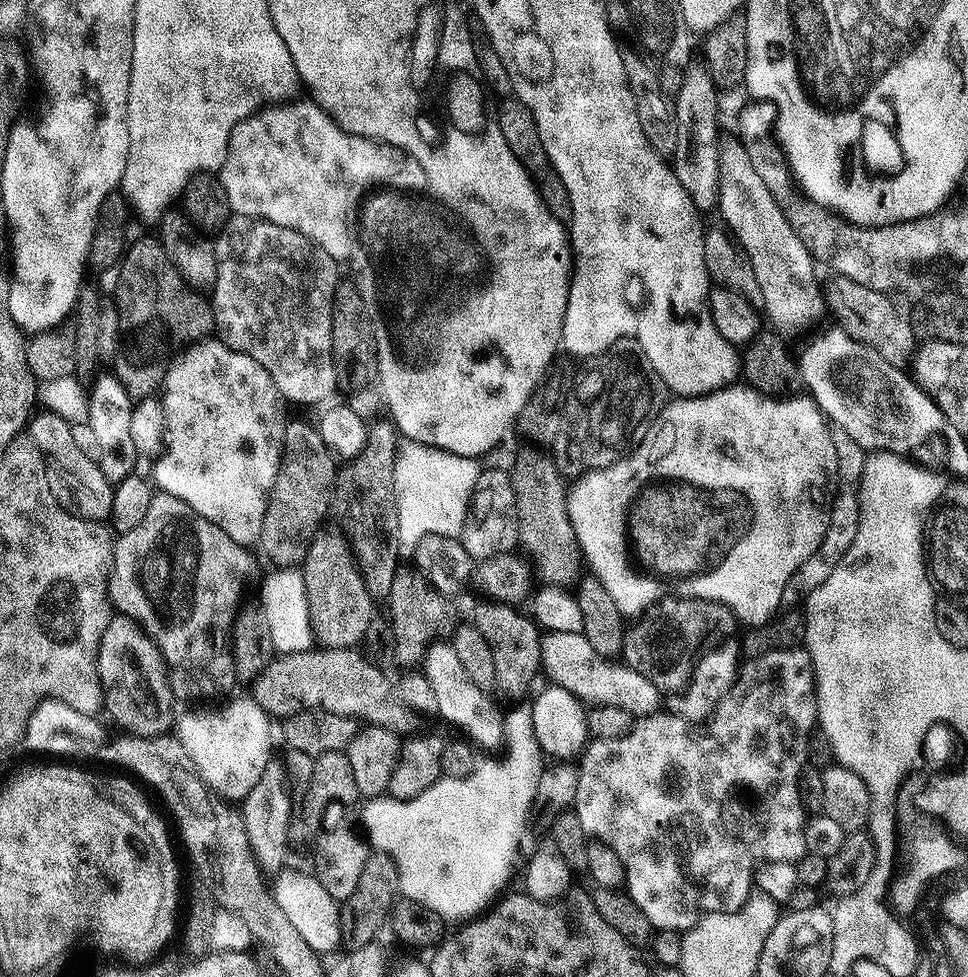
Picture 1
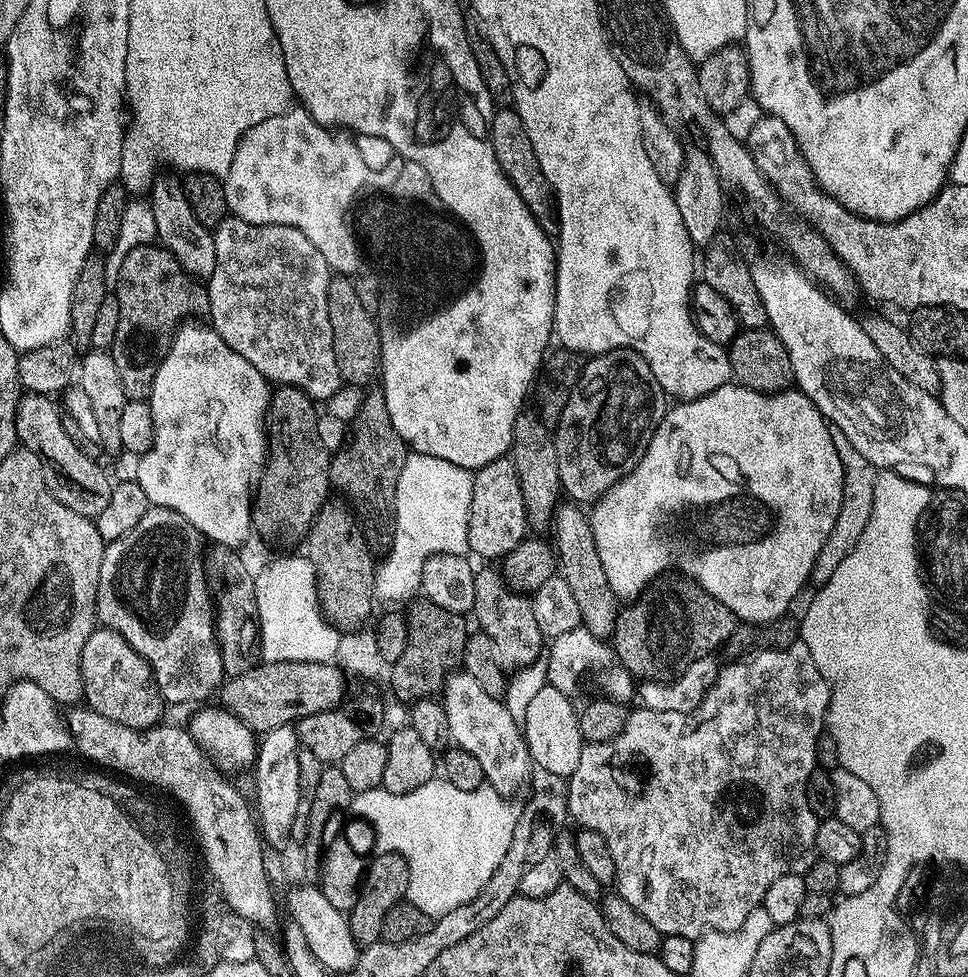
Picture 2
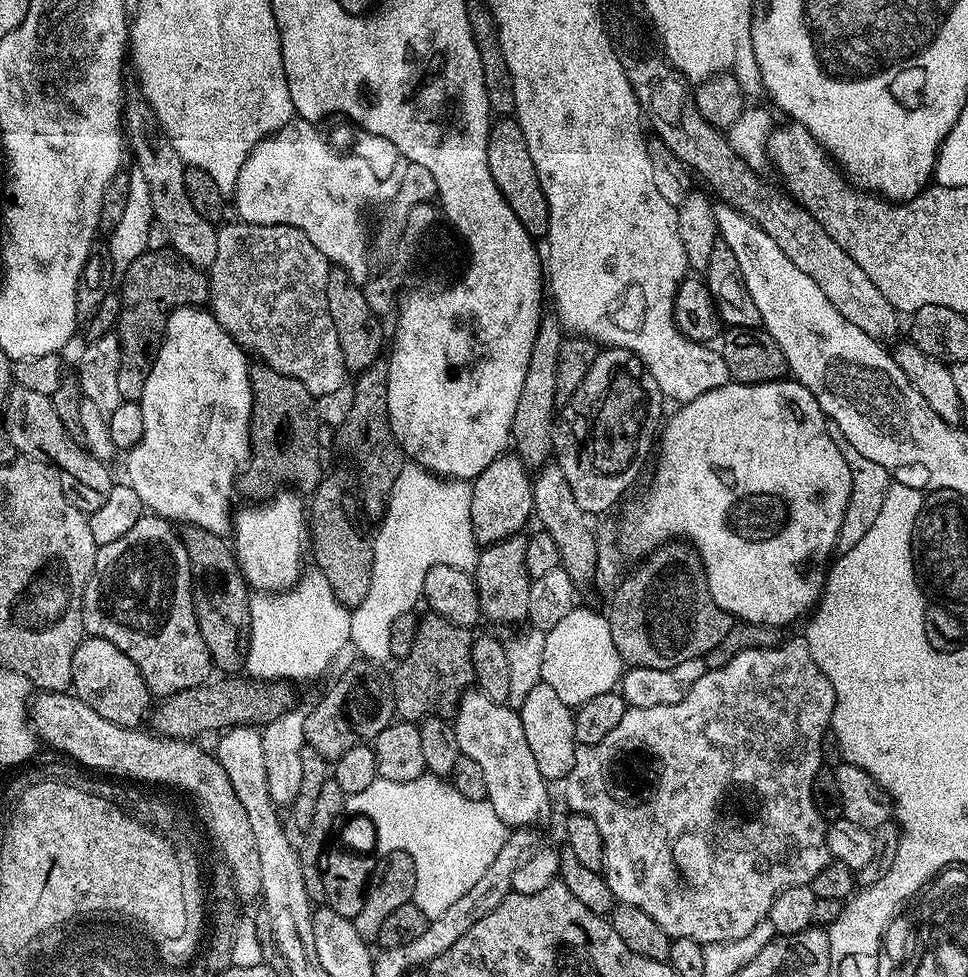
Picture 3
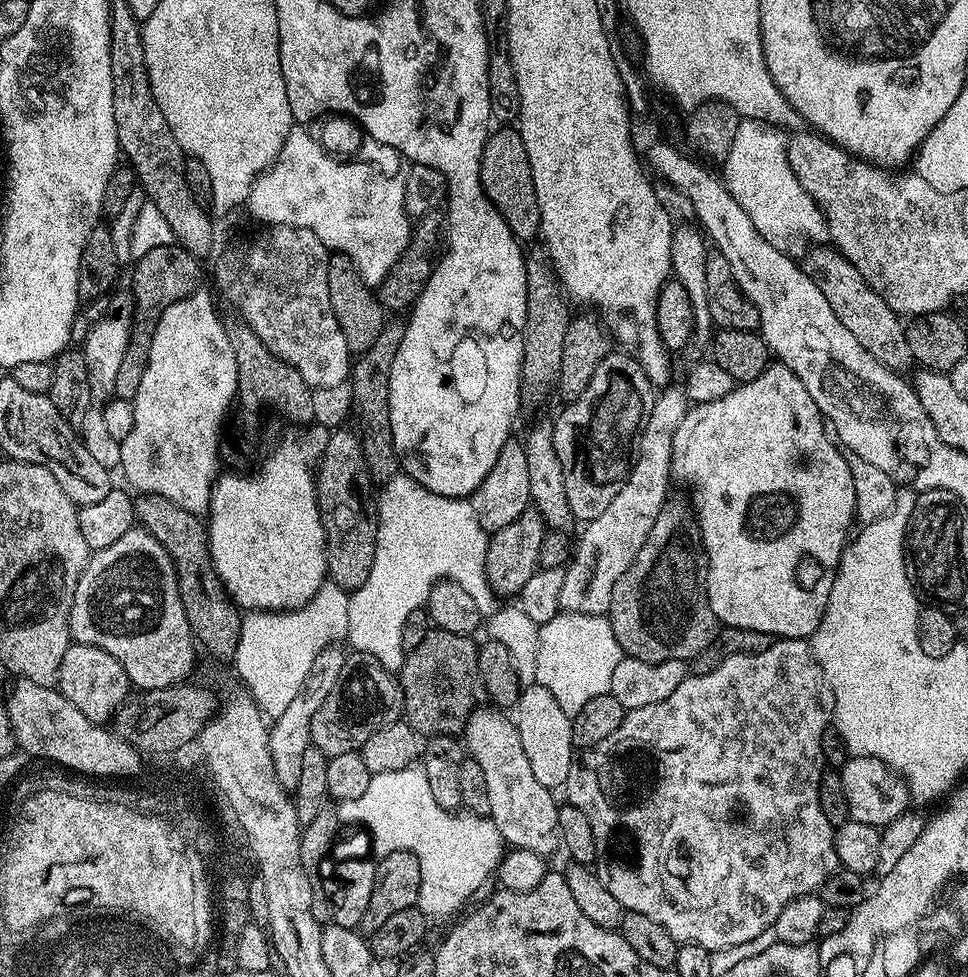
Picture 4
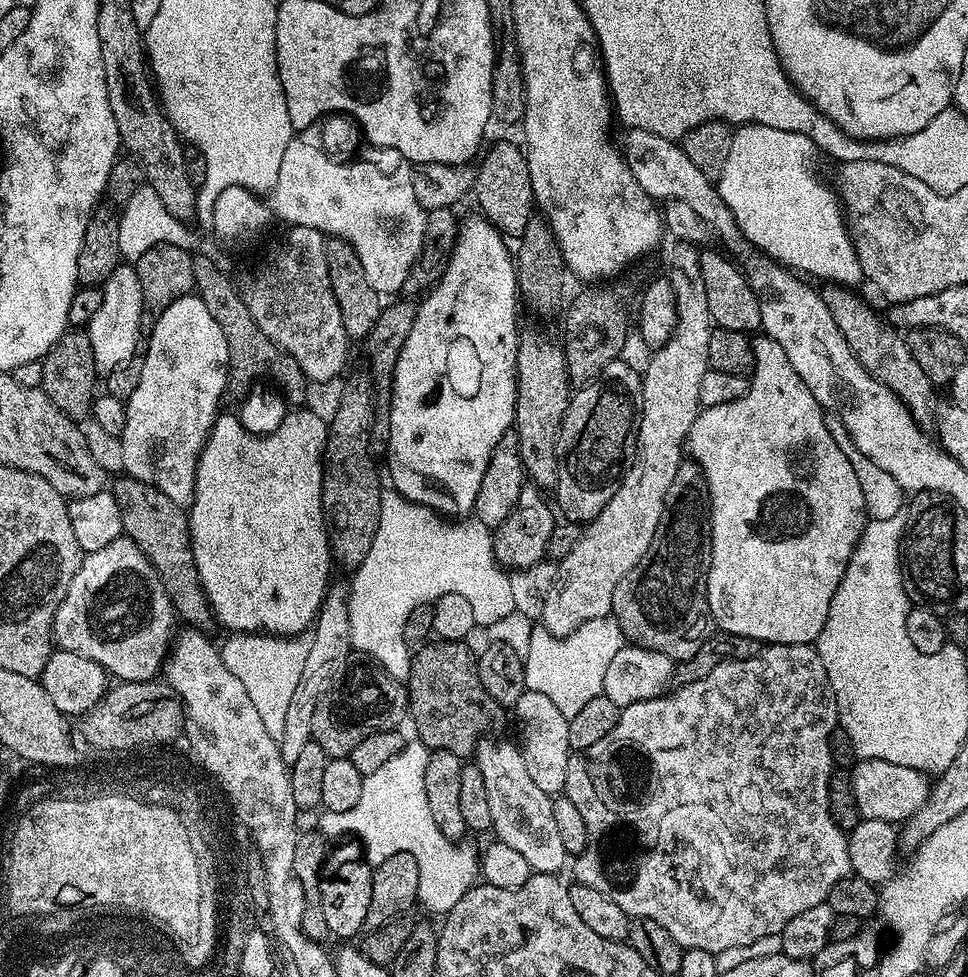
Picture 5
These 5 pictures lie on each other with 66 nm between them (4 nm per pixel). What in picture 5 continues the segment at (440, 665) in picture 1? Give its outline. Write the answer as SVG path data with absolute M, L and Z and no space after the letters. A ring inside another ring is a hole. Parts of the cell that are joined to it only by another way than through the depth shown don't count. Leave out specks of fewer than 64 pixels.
M484 738L476 746L474 763L482 770L486 794L490 798L491 831L501 844L518 850L533 872L559 873L566 853L552 813L553 797L538 789L529 777L521 749L504 738Z

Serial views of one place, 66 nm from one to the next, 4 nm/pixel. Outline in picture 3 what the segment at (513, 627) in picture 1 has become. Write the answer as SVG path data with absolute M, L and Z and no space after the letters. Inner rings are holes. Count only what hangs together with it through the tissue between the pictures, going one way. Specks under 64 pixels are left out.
M517 534L497 544L489 544L479 549L474 569L474 579L478 590L478 602L483 619L496 624L516 624L527 621L530 606L530 586L526 552L529 537Z

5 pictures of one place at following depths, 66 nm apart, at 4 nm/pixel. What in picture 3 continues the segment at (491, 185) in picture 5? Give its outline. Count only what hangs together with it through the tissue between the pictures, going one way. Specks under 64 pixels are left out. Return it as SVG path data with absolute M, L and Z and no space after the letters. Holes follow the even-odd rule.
M514 118L497 119L489 127L488 165L498 190L502 190L502 198L506 198L506 202L510 202L510 210L514 210L514 214L518 214L518 222L522 222L522 226L532 237L547 237L548 207L546 198L542 194L540 179L534 170L534 161L530 159L526 138L522 134L520 123Z

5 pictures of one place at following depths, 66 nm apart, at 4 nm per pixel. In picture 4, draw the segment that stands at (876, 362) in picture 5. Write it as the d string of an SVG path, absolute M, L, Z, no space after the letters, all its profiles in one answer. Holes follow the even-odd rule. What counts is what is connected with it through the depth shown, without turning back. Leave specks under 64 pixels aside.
M824 246L813 247L803 257L802 267L809 276L815 278L818 290L826 294L830 310L838 314L838 322L842 322L842 326L846 326L846 330L850 330L850 334L854 334L854 338L858 338L858 342L862 342L862 346L866 346L866 350L874 354L874 358L878 358L878 362L882 362L892 371L903 373L904 368L913 367L905 321L868 285L866 278L862 278L856 267L845 256L840 255L835 247L820 247Z

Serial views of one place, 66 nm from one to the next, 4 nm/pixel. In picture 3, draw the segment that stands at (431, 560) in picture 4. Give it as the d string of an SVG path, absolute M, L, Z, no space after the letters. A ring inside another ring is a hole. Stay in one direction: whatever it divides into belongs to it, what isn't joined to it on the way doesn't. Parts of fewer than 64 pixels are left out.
M411 462L405 463L403 470L398 474L398 478L392 487L392 493L388 499L388 507L384 510L384 515L379 521L376 536L371 537L372 541L372 577L370 578L370 590L366 593L366 598L362 598L362 602L358 607L351 609L352 617L350 618L350 634L349 641L351 647L356 647L362 655L368 660L373 660L376 664L384 664L387 660L393 659L392 650L390 648L390 630L394 626L394 622L398 622L398 618L402 618L402 614L412 612L415 609L415 604L421 603L424 595L424 579L426 574L434 566L445 564L446 566L454 566L463 572L472 572L476 567L476 558L478 555L478 545L474 538L474 530L470 522L470 498L472 497L472 486L467 480L449 480L443 476L438 476L434 472L427 472L426 469L420 467L419 464Z

